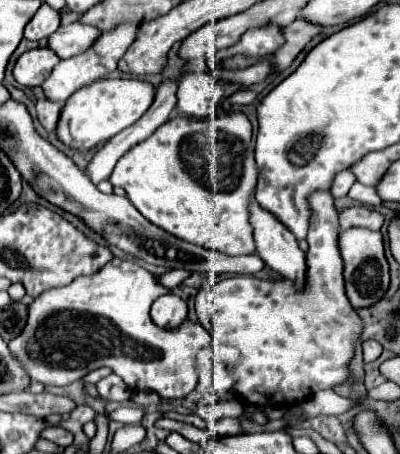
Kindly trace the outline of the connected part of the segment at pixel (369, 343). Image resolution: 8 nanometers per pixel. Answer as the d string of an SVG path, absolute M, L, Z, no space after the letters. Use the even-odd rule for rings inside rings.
M364 340L362 348L364 348L364 362L374 362L382 354L382 346L374 340Z

